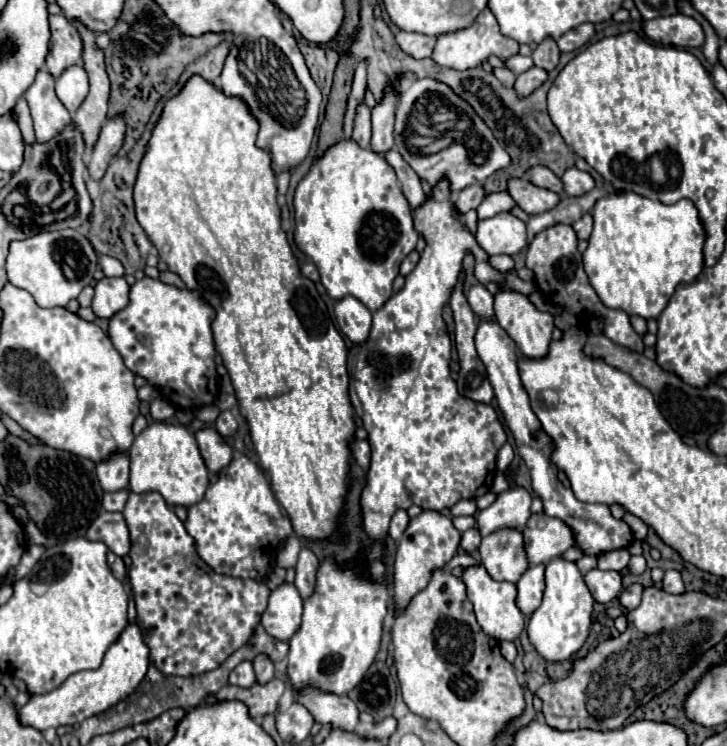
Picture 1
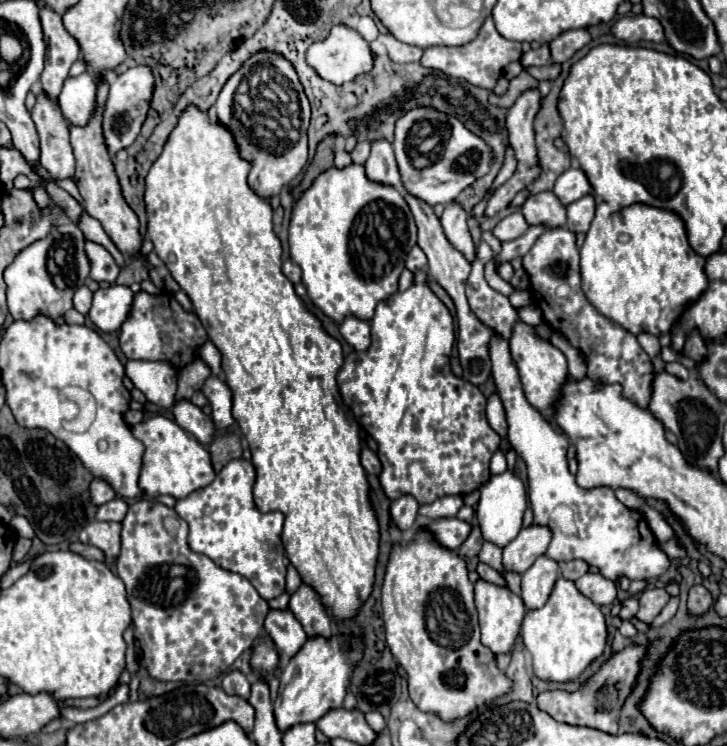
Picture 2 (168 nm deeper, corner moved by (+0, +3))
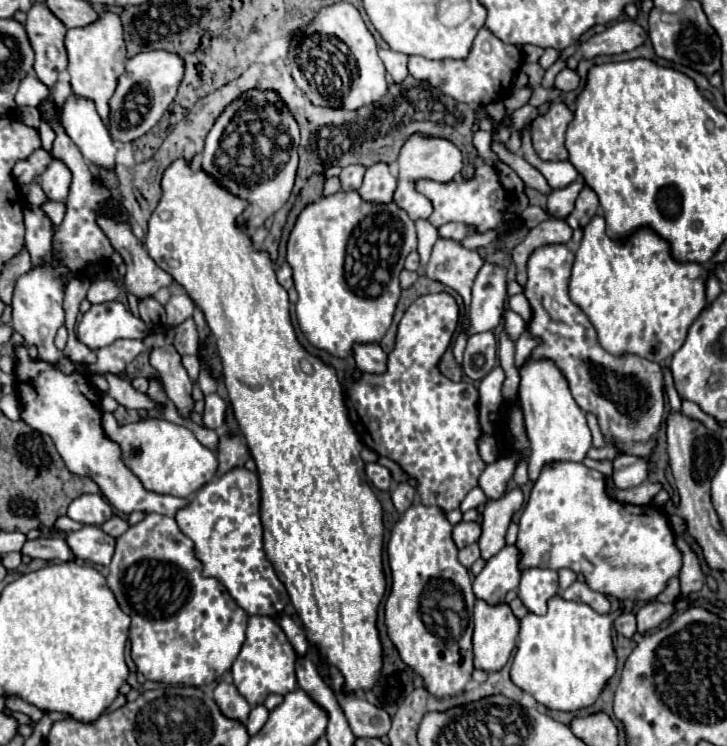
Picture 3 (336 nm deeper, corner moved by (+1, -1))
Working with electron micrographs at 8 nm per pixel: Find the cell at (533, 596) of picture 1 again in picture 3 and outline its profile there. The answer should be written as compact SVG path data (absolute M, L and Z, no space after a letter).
M531 568L523 570L521 584L517 588L517 594L521 602L529 608L533 614L547 612L547 602L557 594L559 582L555 570L543 570L543 568Z

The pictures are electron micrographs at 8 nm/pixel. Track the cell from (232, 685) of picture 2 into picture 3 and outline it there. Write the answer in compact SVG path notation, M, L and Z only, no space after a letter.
M229 682L217 684L213 696L215 696L215 702L217 702L219 710L223 712L223 716L227 716L231 720L239 720L243 724L247 722L251 706L247 704L247 700L243 700L243 696L239 696L239 692L233 684L229 684Z

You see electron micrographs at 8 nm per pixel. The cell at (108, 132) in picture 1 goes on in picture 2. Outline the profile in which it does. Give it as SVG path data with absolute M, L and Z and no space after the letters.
M144 66L130 68L120 76L110 76L110 94L108 94L108 100L104 106L104 120L102 120L104 142L108 146L110 156L114 156L118 150L134 144L136 136L140 134L140 126L146 120L146 112L148 112L150 98L152 98L152 86L154 86L152 70L144 68Z

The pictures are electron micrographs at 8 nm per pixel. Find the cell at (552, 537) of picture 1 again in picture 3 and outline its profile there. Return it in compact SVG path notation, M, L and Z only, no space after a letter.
M505 546L495 554L485 568L472 581L473 594L477 600L485 600L489 606L505 602L509 590L519 586L519 550L515 546Z

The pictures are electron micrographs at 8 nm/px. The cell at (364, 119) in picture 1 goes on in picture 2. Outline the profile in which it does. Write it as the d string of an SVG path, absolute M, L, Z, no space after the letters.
M368 140L358 142L350 154L352 154L352 162L364 164L364 162L366 162L366 158L368 158L368 154L370 154L370 142L368 142Z

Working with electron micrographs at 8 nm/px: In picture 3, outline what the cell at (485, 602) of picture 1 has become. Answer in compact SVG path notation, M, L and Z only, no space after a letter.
M479 600L475 604L475 632L473 632L473 666L483 672L501 670L519 634L519 620L507 604L491 608Z

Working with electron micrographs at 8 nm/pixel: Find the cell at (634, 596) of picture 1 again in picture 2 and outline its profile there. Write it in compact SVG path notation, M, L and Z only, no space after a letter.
M630 596L630 598L626 598L626 600L622 602L620 618L622 618L622 620L628 620L628 618L632 618L636 612L638 612L638 598L636 598L636 596Z

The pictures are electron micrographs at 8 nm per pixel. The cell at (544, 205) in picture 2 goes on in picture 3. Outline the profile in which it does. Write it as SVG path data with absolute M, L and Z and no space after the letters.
M545 220L531 228L527 238L513 250L513 262L517 266L517 282L523 286L527 280L527 260L529 256L547 244L567 244L573 236L573 228L561 220Z

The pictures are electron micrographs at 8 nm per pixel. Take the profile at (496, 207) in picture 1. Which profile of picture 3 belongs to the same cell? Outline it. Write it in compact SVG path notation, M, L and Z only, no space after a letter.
M507 310L507 312L505 312L503 326L505 326L505 332L507 332L509 340L513 340L513 342L517 342L517 338L519 338L519 336L525 332L525 328L527 328L525 320L523 320L519 314L515 314L513 310Z

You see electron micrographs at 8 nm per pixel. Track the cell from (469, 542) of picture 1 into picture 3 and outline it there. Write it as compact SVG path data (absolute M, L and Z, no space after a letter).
M469 544L465 546L463 550L459 550L459 562L465 566L465 568L471 568L471 564L479 558L479 546L477 544Z

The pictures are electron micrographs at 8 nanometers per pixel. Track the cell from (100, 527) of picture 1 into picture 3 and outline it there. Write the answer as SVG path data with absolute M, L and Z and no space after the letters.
M83 526L81 530L69 532L65 542L77 558L101 566L109 566L115 550L115 538L107 536L101 528L95 526Z

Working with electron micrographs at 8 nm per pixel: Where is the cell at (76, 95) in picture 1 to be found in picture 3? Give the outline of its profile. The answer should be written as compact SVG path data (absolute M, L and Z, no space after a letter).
M71 96L65 102L61 124L87 162L107 172L115 170L117 146L111 140L105 124L99 120L93 104L87 104L87 100L75 100L75 96Z

